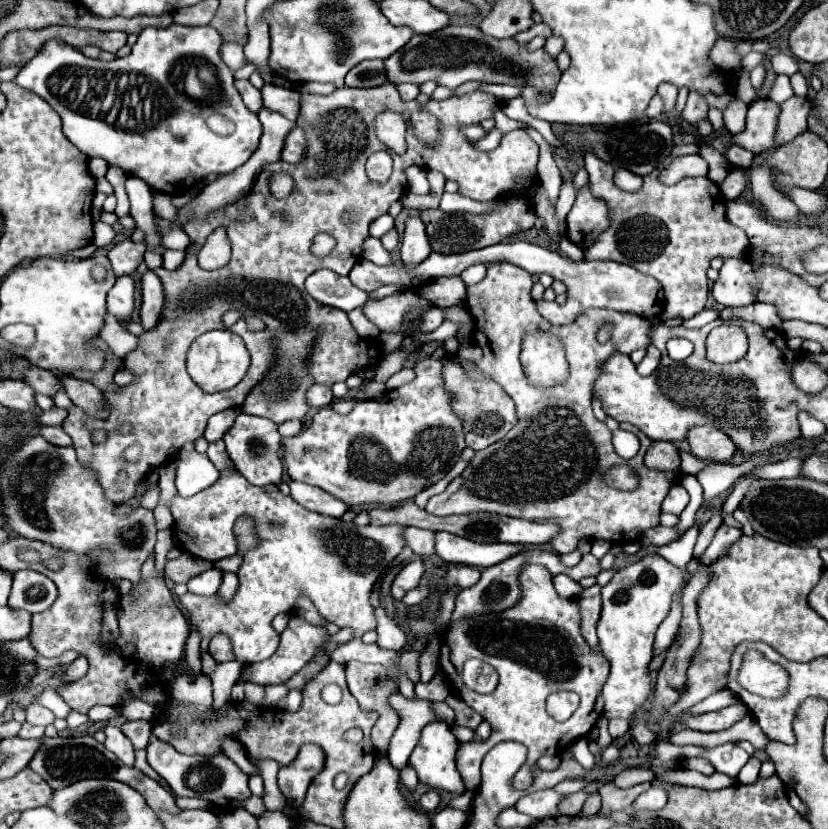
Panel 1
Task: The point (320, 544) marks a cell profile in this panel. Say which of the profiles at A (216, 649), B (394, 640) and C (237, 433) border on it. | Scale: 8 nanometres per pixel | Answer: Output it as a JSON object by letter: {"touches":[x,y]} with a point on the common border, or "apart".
{"A":{"touches":[229,639]},"B":{"touches":[387,649]},"C":{"touches":[250,481]}}

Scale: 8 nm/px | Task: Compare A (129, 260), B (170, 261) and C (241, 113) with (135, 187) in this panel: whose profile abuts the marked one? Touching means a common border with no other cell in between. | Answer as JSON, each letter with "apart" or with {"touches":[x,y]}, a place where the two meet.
{"A":{"touches":[144,251]},"B":{"touches":[162,258]},"C":{"touches":[143,181]}}

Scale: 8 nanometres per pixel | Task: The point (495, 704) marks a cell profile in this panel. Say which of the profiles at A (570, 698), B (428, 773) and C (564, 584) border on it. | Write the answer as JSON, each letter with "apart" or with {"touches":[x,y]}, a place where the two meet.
{"A":{"touches":[571,714]},"B":{"touches":[457,769]},"C":{"touches":[557,592]}}

